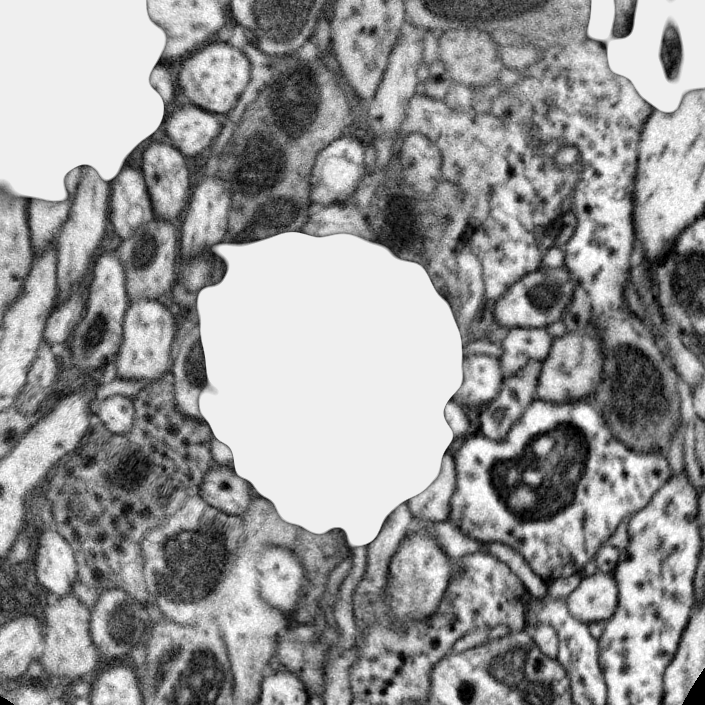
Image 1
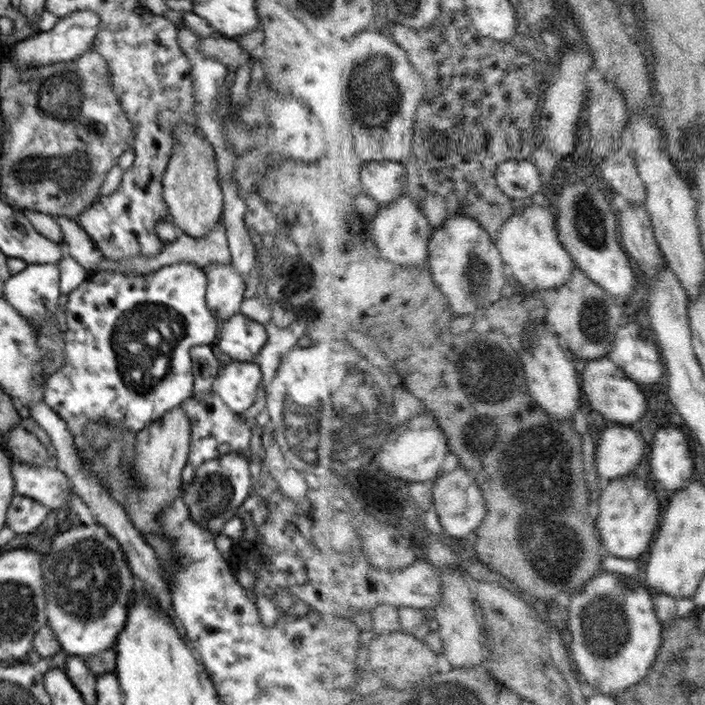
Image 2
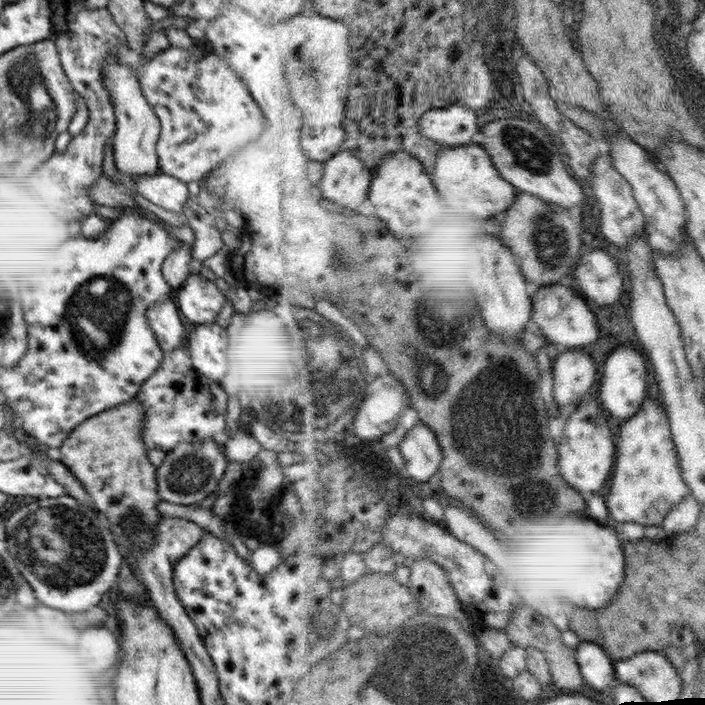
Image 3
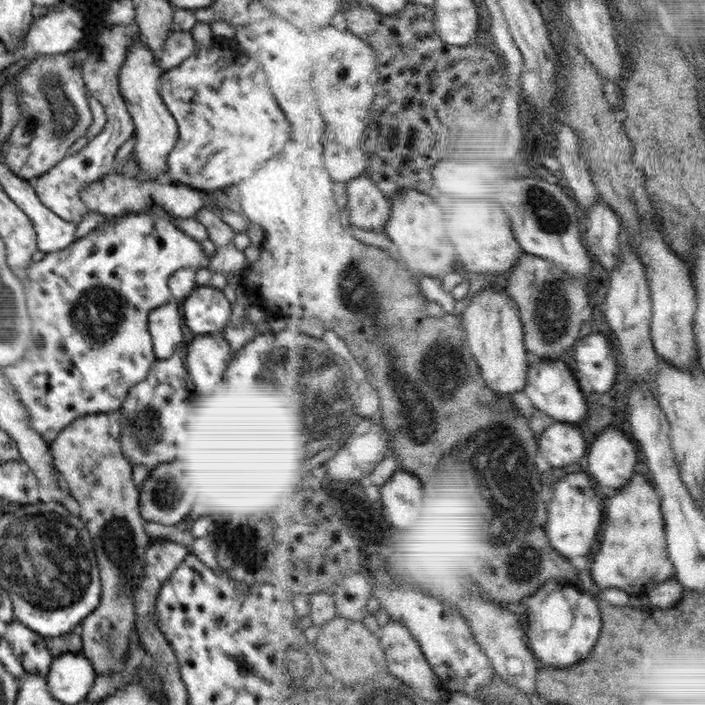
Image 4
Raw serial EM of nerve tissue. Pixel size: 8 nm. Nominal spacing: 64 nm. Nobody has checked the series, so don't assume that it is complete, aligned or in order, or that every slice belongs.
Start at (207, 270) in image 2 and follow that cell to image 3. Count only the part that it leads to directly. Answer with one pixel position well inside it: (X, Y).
(176, 269)

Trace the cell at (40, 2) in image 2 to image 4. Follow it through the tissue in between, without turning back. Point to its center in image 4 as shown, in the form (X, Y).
(12, 12)

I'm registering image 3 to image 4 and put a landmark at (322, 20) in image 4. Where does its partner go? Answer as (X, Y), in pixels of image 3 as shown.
(287, 10)

